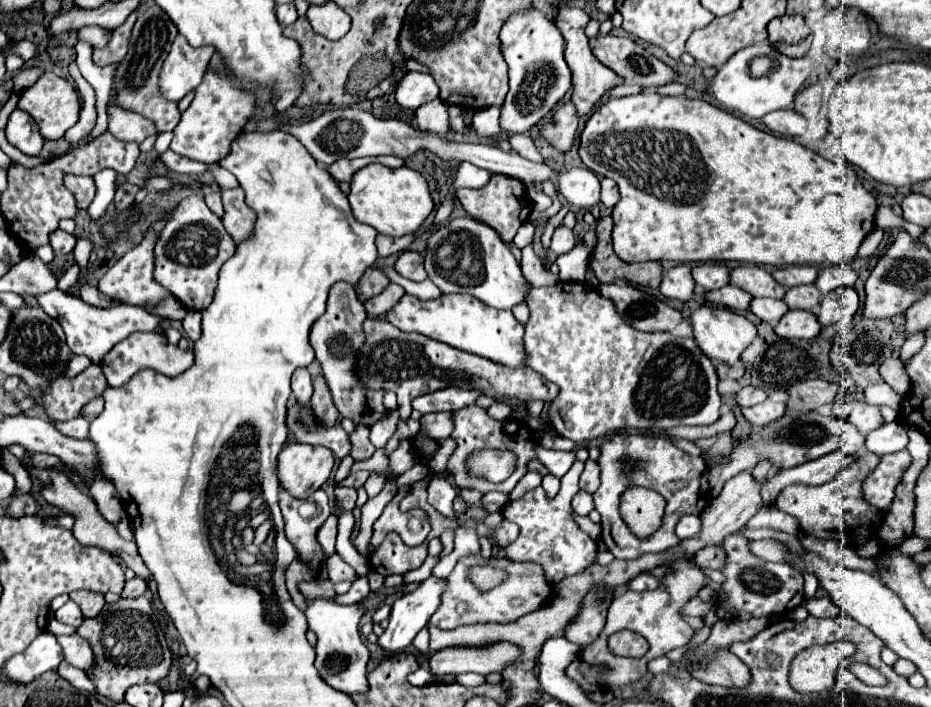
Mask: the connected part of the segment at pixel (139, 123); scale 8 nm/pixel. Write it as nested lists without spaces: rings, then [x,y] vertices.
[[[109,105],[109,131],[121,139],[121,141],[135,141],[143,143],[149,135],[155,135],[157,129],[153,121],[145,121],[145,117],[135,113],[125,113],[123,109],[117,109],[115,105]]]

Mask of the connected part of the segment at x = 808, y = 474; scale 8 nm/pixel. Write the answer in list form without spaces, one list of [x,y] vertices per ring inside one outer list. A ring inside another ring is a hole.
[[[841,451],[837,453],[829,453],[825,457],[807,461],[805,465],[797,465],[791,469],[783,469],[781,473],[777,473],[775,477],[769,477],[765,481],[765,489],[761,493],[765,505],[771,505],[777,495],[795,483],[801,485],[823,485],[827,481],[831,481],[843,467],[847,467],[851,461],[855,461],[857,457],[843,457]]]

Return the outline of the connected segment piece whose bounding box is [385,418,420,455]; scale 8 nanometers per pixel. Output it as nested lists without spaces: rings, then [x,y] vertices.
[[[409,418],[406,421],[399,419],[397,424],[397,429],[395,433],[393,433],[393,437],[387,441],[387,445],[385,445],[385,455],[391,455],[397,447],[399,447],[399,443],[403,441],[403,439],[409,439],[414,437],[420,430],[420,420],[413,420]]]

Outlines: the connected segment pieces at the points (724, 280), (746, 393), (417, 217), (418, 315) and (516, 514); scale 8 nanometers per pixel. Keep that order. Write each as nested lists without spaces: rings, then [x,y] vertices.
[[[699,263],[693,267],[693,279],[705,291],[721,289],[729,285],[729,269],[723,263]]]
[[[753,385],[743,387],[743,389],[737,393],[737,403],[739,403],[741,407],[751,407],[751,405],[757,405],[757,403],[761,403],[761,401],[765,401],[765,399],[767,399],[767,393],[765,393],[763,389],[753,387]]]
[[[369,165],[353,175],[349,203],[357,221],[371,225],[377,233],[389,237],[415,233],[435,207],[427,179],[419,171],[413,171],[409,167],[391,169],[385,165]]]
[[[405,295],[391,311],[383,315],[383,319],[399,327],[401,331],[417,331],[421,335],[433,337],[435,341],[453,345],[467,353],[475,353],[505,367],[527,367],[527,355],[523,349],[523,325],[513,317],[511,311],[493,309],[469,295],[443,295],[441,299],[433,301],[421,301],[417,297]]]
[[[577,459],[573,467],[561,477],[561,489],[553,499],[547,497],[543,487],[537,487],[533,491],[527,491],[521,499],[509,501],[503,509],[503,517],[519,525],[521,529],[519,539],[507,545],[505,553],[515,555],[519,561],[541,563],[543,569],[549,571],[551,583],[559,583],[567,575],[581,573],[597,559],[597,543],[579,529],[579,525],[573,519],[573,511],[571,511],[571,499],[579,491],[581,469],[583,469],[583,463]]]

